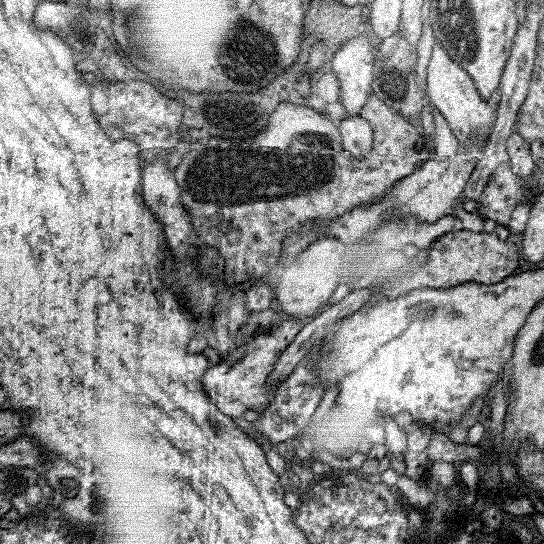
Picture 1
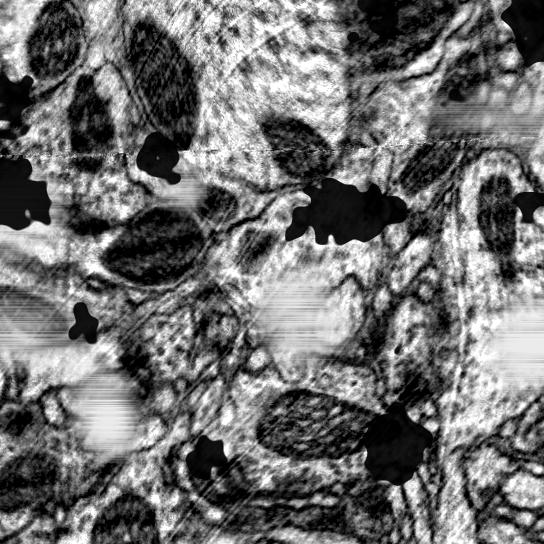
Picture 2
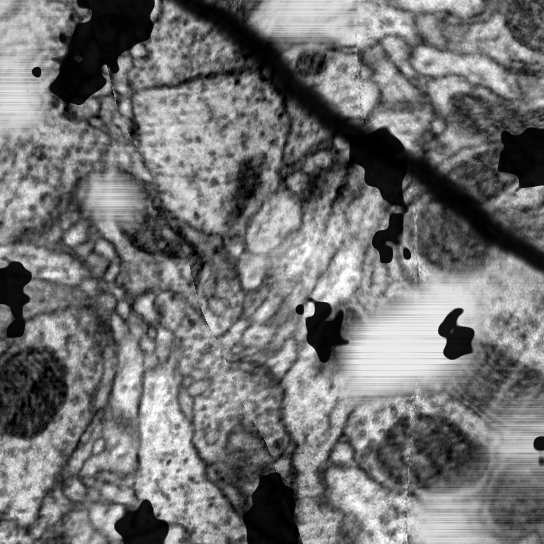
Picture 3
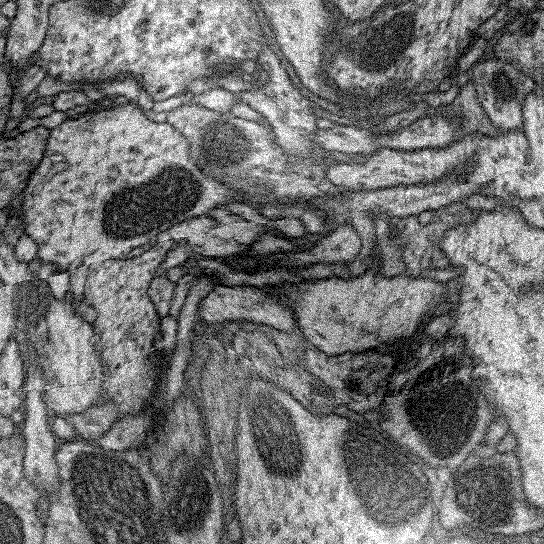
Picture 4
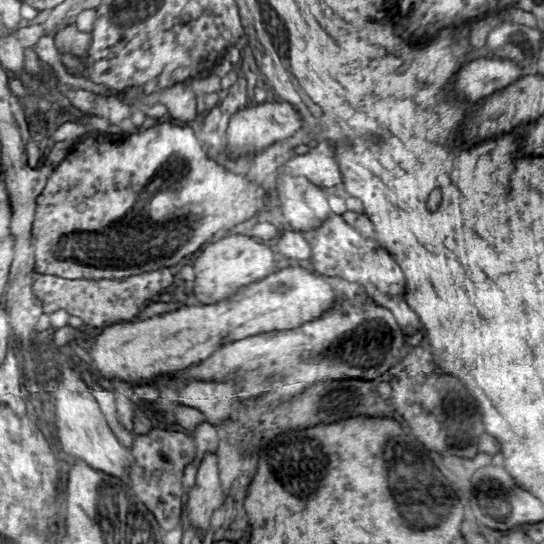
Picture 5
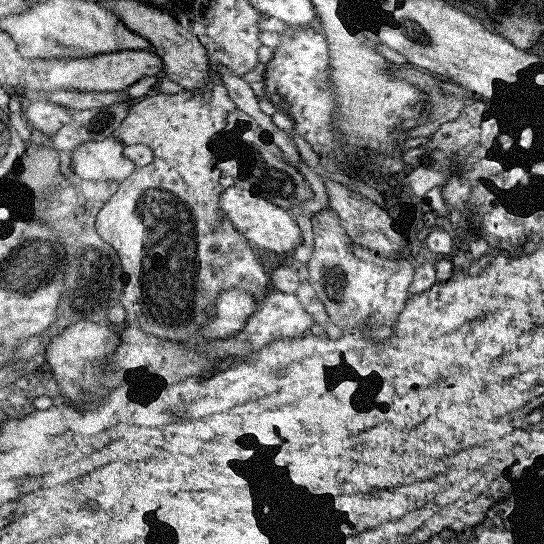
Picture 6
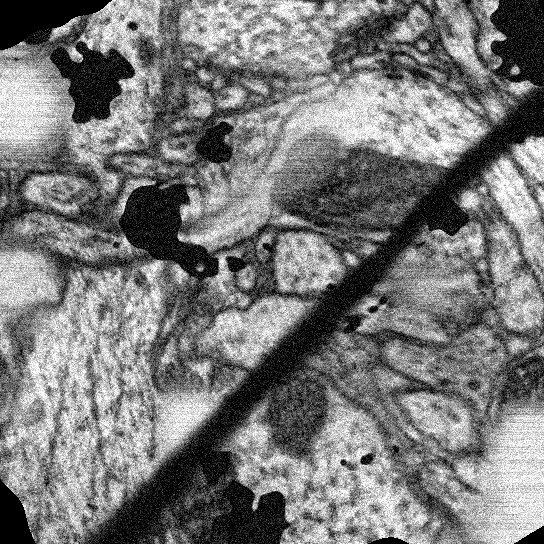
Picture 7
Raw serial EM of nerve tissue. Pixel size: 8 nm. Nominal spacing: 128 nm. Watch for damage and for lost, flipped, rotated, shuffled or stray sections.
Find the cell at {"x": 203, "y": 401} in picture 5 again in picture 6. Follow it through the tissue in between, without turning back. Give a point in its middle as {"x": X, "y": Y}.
{"x": 142, "y": 153}

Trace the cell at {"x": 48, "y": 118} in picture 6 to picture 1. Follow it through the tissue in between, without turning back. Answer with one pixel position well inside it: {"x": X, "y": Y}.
{"x": 386, "y": 11}

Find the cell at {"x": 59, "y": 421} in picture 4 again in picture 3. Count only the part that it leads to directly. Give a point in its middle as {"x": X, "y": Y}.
{"x": 398, "y": 51}

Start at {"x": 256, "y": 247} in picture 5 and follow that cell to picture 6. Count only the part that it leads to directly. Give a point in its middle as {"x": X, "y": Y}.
{"x": 265, "y": 223}

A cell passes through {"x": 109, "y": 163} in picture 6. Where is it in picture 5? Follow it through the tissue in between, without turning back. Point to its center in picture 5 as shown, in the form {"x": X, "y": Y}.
{"x": 206, "y": 496}

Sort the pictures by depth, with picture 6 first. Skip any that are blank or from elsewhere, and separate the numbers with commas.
6, 1, 5, 7, 4, 3, 2

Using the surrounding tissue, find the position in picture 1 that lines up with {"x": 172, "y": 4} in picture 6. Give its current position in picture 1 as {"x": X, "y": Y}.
{"x": 525, "y": 129}

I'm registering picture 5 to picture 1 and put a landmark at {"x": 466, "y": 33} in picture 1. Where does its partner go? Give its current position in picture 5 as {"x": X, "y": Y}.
{"x": 112, "y": 518}

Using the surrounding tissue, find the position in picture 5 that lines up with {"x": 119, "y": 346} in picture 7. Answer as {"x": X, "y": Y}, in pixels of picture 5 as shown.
{"x": 455, "y": 240}

